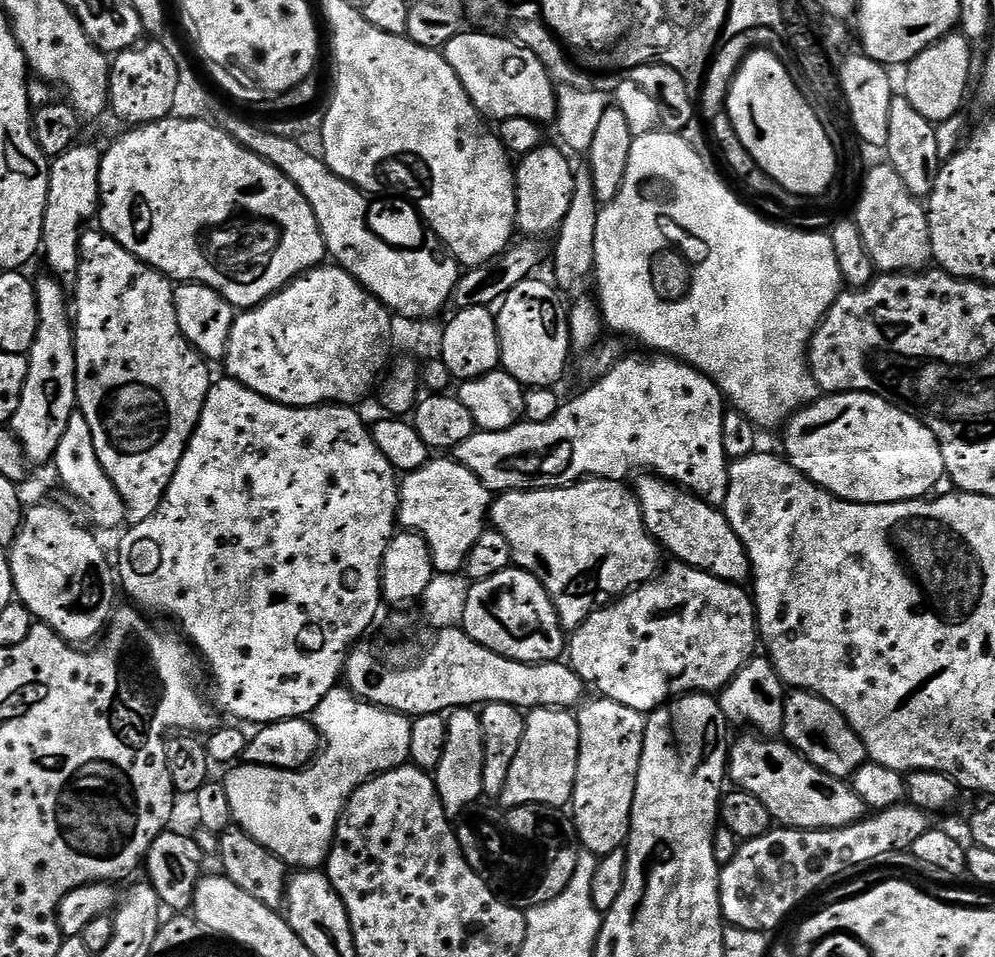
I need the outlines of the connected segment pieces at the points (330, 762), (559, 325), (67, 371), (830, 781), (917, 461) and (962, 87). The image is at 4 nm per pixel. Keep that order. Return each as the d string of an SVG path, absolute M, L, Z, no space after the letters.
M347 686L330 690L310 719L321 730L332 728L318 756L320 772L316 766L291 772L241 763L222 780L235 827L300 870L316 870L327 861L345 799L357 784L409 763L412 729L409 717L361 700Z
M529 278L510 289L502 299L496 316L496 329L500 331L500 362L503 371L529 388L552 388L564 376L568 368L568 352L573 351L572 339L568 333L568 313L563 304L561 293L551 283Z
M51 274L35 277L36 301L38 302L38 334L34 338L34 346L26 353L28 373L26 386L22 386L22 402L18 402L18 410L14 410L14 418L10 427L18 442L24 447L24 456L29 465L44 464L53 459L58 450L58 442L62 442L62 433L66 430L66 422L70 422L70 414L77 411L76 402L76 342L74 339L74 320L70 315L70 296L64 293L59 279Z
M744 734L740 741L731 745L728 753L727 775L741 792L754 794L766 810L770 810L773 821L785 828L805 828L806 830L822 830L823 828L845 828L854 822L863 820L866 809L862 798L853 790L848 780L839 780L814 766L796 748L791 748L780 738L765 738L759 734Z
M837 392L835 394L821 395L813 404L806 405L800 411L792 415L792 419L783 425L784 449L783 455L788 463L795 466L808 480L814 481L819 488L824 488L831 496L837 496L840 500L849 500L855 504L897 504L907 500L918 500L929 495L928 492L941 479L945 479L944 459L940 444L936 441L936 436L926 427L918 417L912 416L909 412L903 412L901 408L896 408L889 400L883 400L880 396L875 396L869 392Z
M949 34L936 40L908 61L904 76L902 95L922 114L922 118L933 122L951 120L964 102L968 92L968 75L972 72L973 45L963 34Z

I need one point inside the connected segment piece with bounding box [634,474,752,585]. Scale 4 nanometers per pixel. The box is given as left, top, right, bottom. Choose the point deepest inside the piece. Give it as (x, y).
(698, 534)

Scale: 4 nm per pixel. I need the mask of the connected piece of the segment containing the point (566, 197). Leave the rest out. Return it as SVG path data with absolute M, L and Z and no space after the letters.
M541 146L519 157L516 173L516 226L528 238L544 238L555 233L566 218L574 188L574 164L559 147Z

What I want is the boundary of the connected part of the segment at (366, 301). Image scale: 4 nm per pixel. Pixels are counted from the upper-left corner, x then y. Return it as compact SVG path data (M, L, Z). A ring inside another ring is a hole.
M328 267L313 268L270 299L263 300L257 308L237 315L222 361L223 367L228 367L227 375L231 379L287 408L317 408L320 404L356 406L372 387L377 387L376 372L383 373L390 364L388 352L393 313L346 269Z

